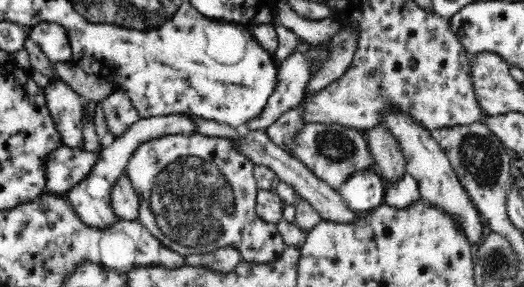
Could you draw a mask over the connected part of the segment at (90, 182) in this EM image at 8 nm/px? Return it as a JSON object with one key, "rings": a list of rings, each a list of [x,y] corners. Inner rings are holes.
{"rings":[[[175,114],[163,117],[149,117],[147,119],[138,119],[133,125],[130,125],[123,137],[115,139],[114,143],[103,148],[100,153],[97,165],[93,167],[93,171],[83,181],[73,186],[73,189],[67,194],[66,202],[70,204],[73,211],[77,214],[77,218],[87,227],[97,230],[109,230],[119,221],[117,214],[113,211],[111,203],[111,193],[113,185],[117,179],[125,174],[125,169],[129,159],[142,143],[147,143],[151,139],[157,139],[171,134],[195,134],[198,131],[195,118],[189,114]]]}

